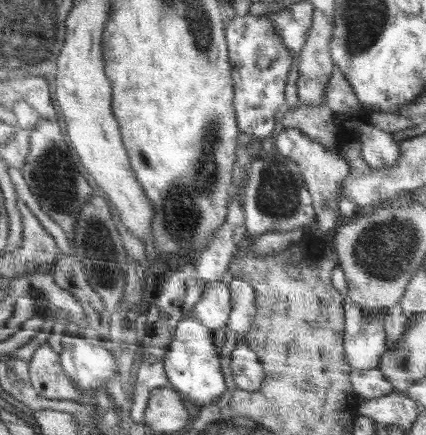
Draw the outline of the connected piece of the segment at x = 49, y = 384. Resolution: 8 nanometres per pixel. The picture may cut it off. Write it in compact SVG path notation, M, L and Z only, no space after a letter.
M46 342L29 361L29 378L33 390L47 400L68 399L77 402L91 400L87 392L77 388L60 363L60 354L55 353Z

